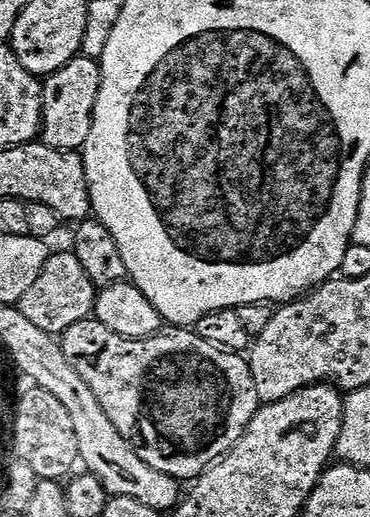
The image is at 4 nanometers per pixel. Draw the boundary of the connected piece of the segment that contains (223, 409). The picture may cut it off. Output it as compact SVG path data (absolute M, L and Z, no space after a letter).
M91 317L76 321L76 325L61 335L60 342L64 357L74 360L76 373L80 373L88 389L96 393L100 409L108 413L108 421L116 425L120 437L136 449L140 461L179 481L197 479L207 467L221 459L231 446L232 437L245 431L260 406L258 392L250 378L249 362L241 354L208 342L194 329L166 325L146 339L129 339L112 333L108 325Z

